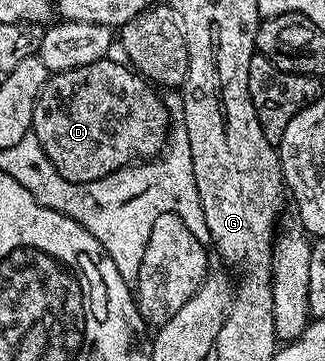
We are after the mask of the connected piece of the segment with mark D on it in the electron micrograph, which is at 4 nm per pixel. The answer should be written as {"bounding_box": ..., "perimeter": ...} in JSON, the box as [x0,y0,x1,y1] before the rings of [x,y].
{"bounding_box":[31,58,169,181],"perimeter":[[[108,58],[93,61],[77,69],[52,74],[48,78],[37,97],[31,129],[41,149],[45,149],[49,161],[55,166],[57,173],[65,177],[65,181],[97,181],[123,167],[132,166],[135,160],[150,161],[164,150],[169,138],[169,118],[167,119],[167,107],[158,93],[160,94],[148,80],[127,63],[118,63]]]}

